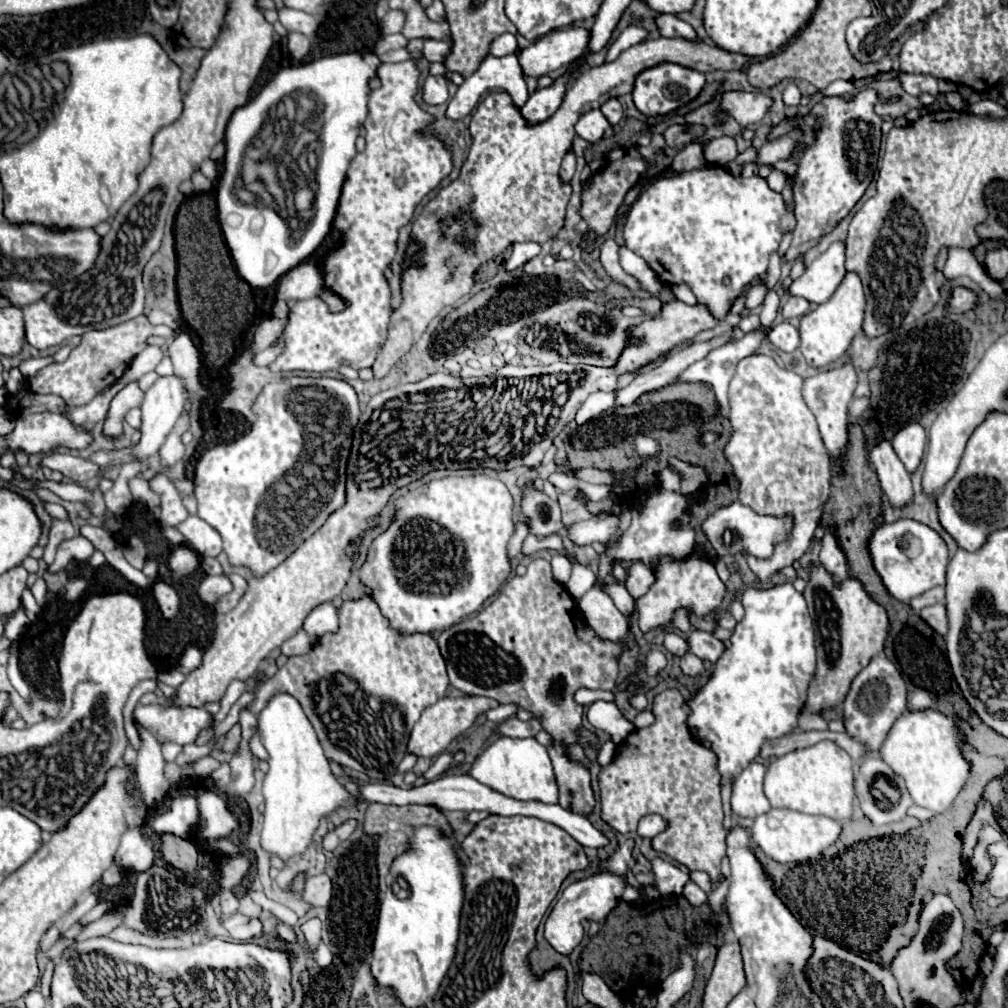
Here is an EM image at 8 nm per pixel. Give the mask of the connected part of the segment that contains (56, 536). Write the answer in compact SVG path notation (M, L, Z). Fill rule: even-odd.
M52 519L52 525L50 525L50 541L46 545L46 553L44 553L44 561L46 563L52 563L54 561L54 553L56 553L56 547L60 541L64 539L70 539L76 535L76 529L70 521L60 521L60 519Z

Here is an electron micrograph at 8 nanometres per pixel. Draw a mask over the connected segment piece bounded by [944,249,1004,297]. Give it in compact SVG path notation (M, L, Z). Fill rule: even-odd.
M950 249L948 251L948 259L946 259L946 265L944 265L944 275L952 283L958 283L960 279L970 277L990 297L1000 297L1004 293L1000 283L990 279L986 275L986 271L980 267L980 263L976 261L976 257L972 253L964 253L964 249Z

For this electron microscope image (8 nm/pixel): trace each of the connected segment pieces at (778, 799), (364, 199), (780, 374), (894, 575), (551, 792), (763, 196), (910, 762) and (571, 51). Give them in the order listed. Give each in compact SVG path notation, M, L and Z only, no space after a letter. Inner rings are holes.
M820 741L808 749L792 751L770 763L764 779L764 793L772 807L792 809L806 815L824 815L834 821L848 821L854 813L852 759L832 741Z
M418 63L380 65L376 75L382 85L372 89L368 97L366 149L350 163L334 219L334 227L342 233L342 243L322 263L324 289L346 301L346 309L332 313L320 297L296 301L290 307L288 325L278 337L284 339L284 351L268 365L274 373L324 373L340 365L356 371L372 367L386 341L392 313L384 269L396 255L398 231L410 223L416 205L452 171L452 151L436 135L424 131L434 117L414 101L420 79Z
M766 355L740 361L730 381L732 435L724 447L724 457L740 483L738 501L758 515L792 517L788 537L774 545L770 559L756 559L744 553L746 563L762 583L806 553L830 497L830 455L822 443L812 411L804 403L800 385L800 375L780 369Z
M898 519L894 523L880 525L868 545L874 569L880 573L886 589L898 601L910 601L924 591L946 583L946 565L948 565L948 549L944 539L930 529L928 525L914 519Z
M500 737L474 761L470 774L490 789L518 801L558 803L558 787L552 771L552 761L548 757L546 747L532 737L528 739Z
M706 165L706 167L698 167L698 169L692 169L692 171L678 173L678 175L674 175L674 177L660 177L660 179L652 181L652 183L638 195L638 199L632 203L632 207L630 207L628 215L626 215L626 223L624 223L624 245L626 245L630 251L634 251L636 255L640 255L640 257L646 261L646 265L648 265L656 275L660 275L658 279L660 279L662 283L666 283L666 285L668 285L668 283L670 283L670 285L688 285L690 291L696 295L698 303L706 305L708 311L710 311L716 319L724 319L724 317L730 313L730 307L732 307L734 299L740 297L740 295L744 295L744 293L746 293L746 287L750 287L752 281L754 281L758 275L764 275L764 273L768 271L768 259L770 259L770 255L772 255L774 251L778 251L782 237L784 237L786 233L794 231L794 227L796 227L794 203L786 203L784 197L782 197L782 193L772 191L772 189L768 187L768 183L766 183L764 177L760 177L760 175L754 175L754 177L734 177L728 169L724 169L724 167L720 167L720 165ZM724 275L728 275L728 277L732 279L732 285L730 285L730 287L726 287L726 285L722 283Z
M934 709L906 711L890 729L880 747L880 757L904 777L916 805L942 813L964 789L970 775L970 763L962 755L962 741L964 737L954 717Z
M564 27L534 41L518 53L524 75L542 77L560 67L568 67L588 51L590 31L584 27Z

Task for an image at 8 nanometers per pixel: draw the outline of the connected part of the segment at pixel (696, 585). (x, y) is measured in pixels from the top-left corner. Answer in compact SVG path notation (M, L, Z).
M694 551L690 557L682 561L660 561L660 565L654 571L656 583L650 587L650 591L636 599L636 611L638 611L638 623L644 633L650 633L654 629L664 629L670 625L672 615L678 607L690 607L694 615L708 615L716 611L722 603L722 597L726 593L724 583L716 575L716 569L710 561L704 559L702 553Z

